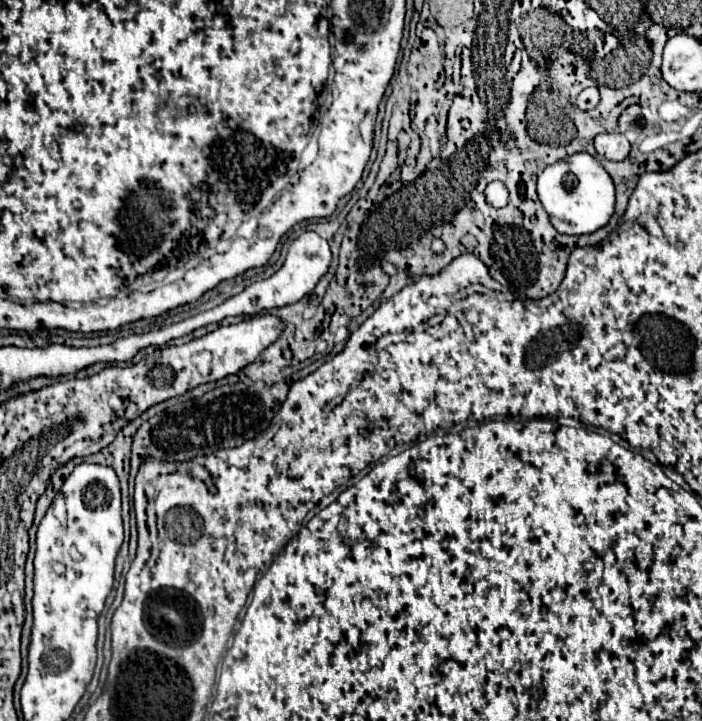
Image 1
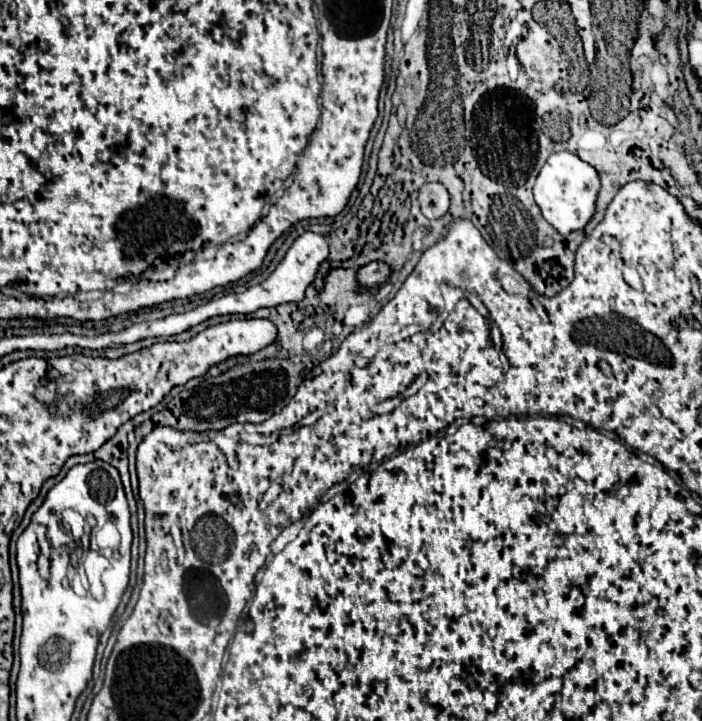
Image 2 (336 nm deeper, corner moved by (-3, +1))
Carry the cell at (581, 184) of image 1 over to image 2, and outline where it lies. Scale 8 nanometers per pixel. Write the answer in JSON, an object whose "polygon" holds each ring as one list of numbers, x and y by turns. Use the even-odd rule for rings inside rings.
{"polygon":[[559,151,547,159,541,173,537,175,533,195,535,195,535,201,537,201,543,217,561,235,567,235,571,231,583,229,591,221,591,217,595,213,595,201,597,201,599,187,601,187,601,181,599,181,599,173,595,171,595,167,591,167,589,163,579,159,575,153]]}

